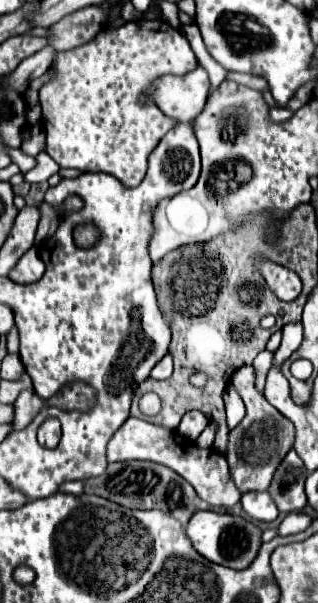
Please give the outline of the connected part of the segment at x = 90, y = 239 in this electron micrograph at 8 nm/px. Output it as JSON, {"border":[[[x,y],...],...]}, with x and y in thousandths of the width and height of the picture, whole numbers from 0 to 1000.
{"border":[[[248,371],[230,381],[230,395],[242,411],[286,411],[311,398],[311,381],[292,371]]]}

